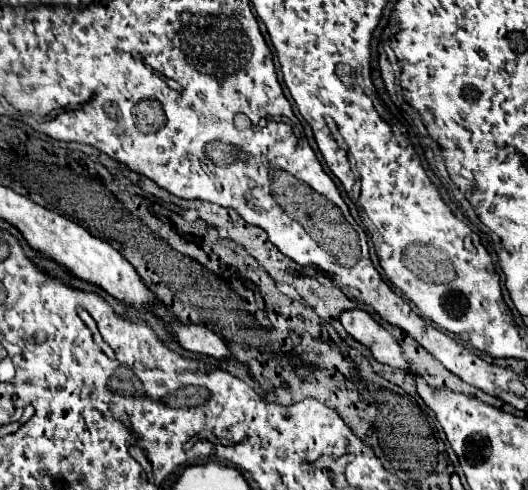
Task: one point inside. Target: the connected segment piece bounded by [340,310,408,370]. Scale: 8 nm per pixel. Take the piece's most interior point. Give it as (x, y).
(359, 324)

